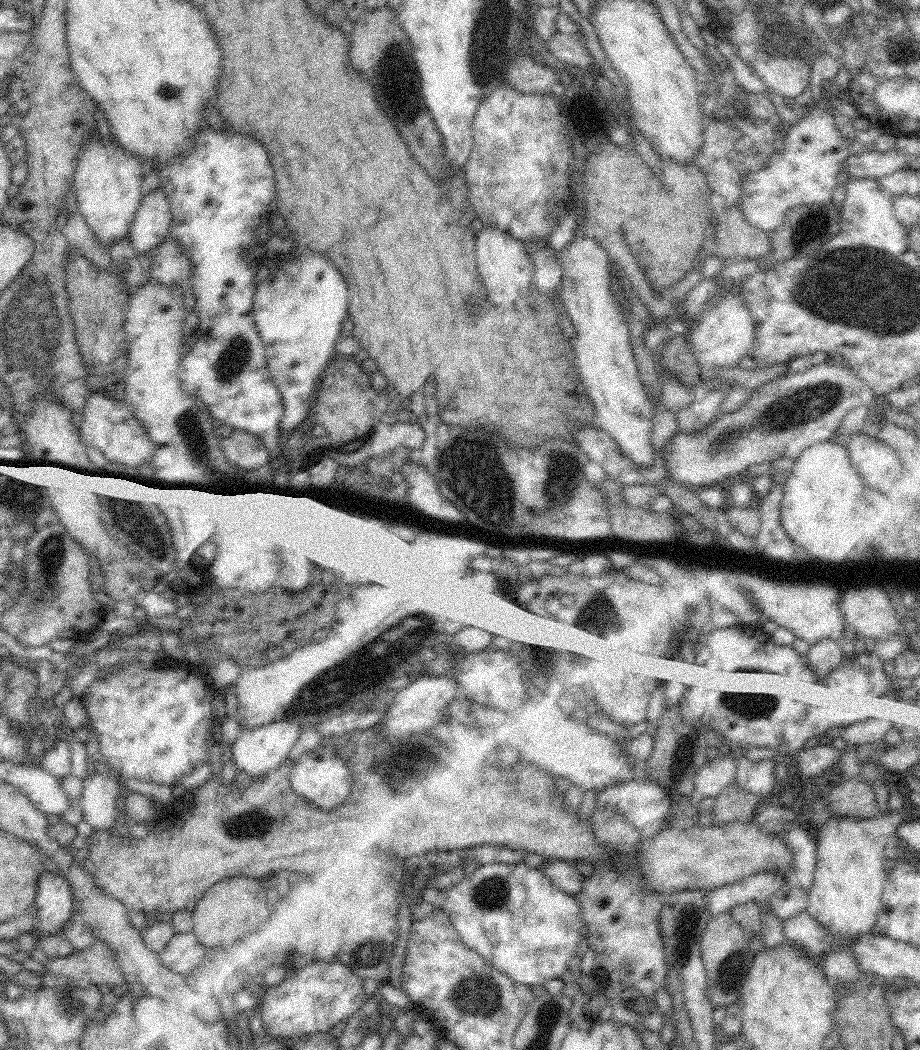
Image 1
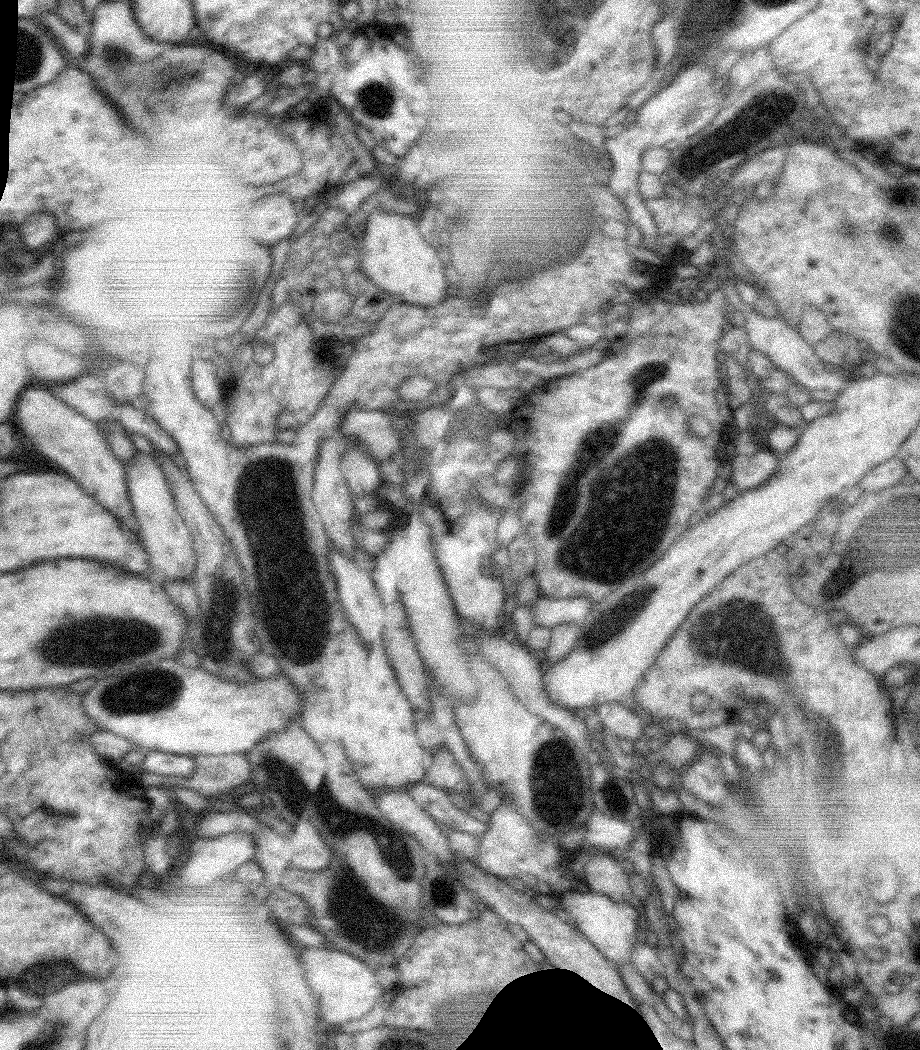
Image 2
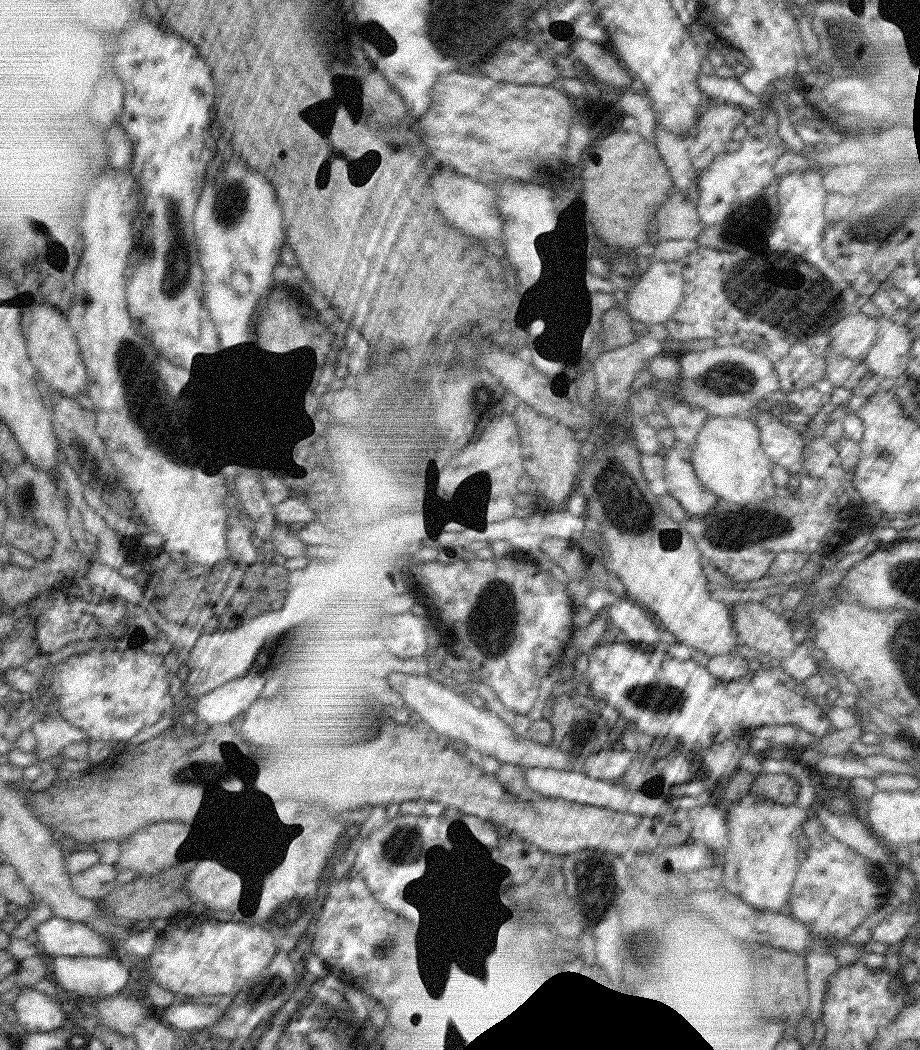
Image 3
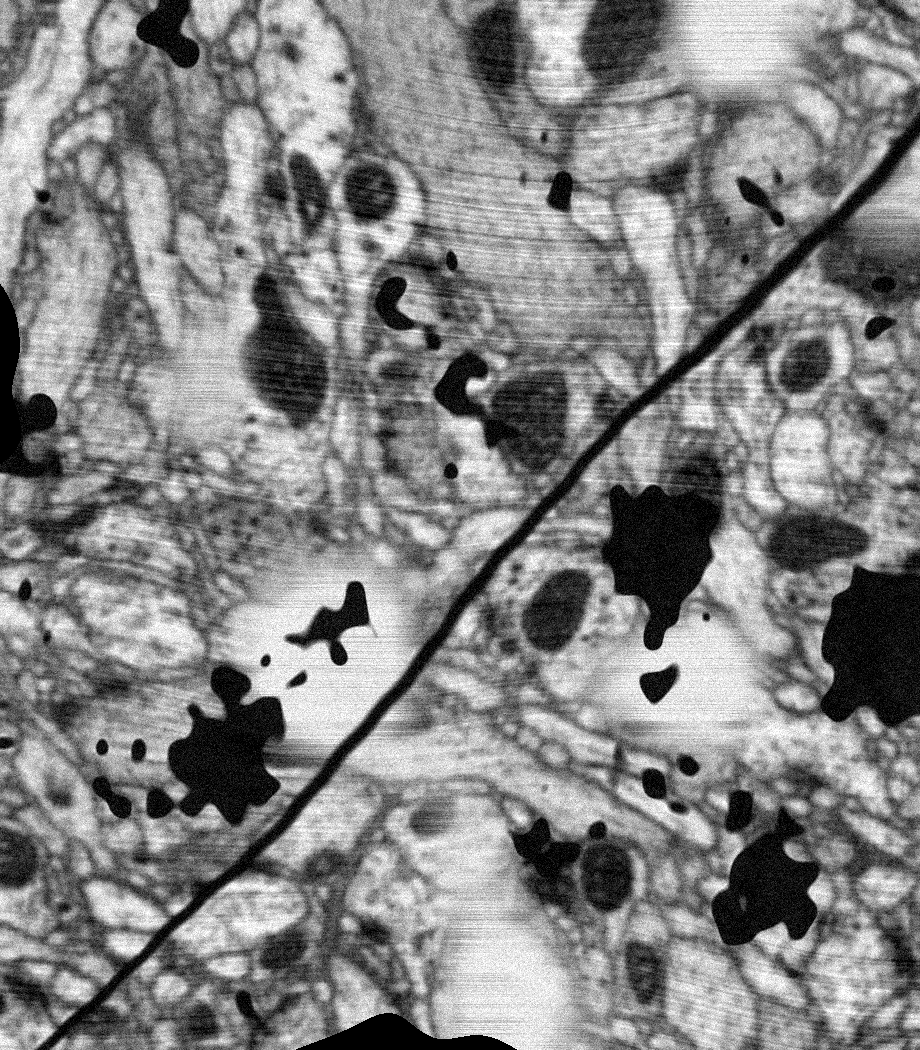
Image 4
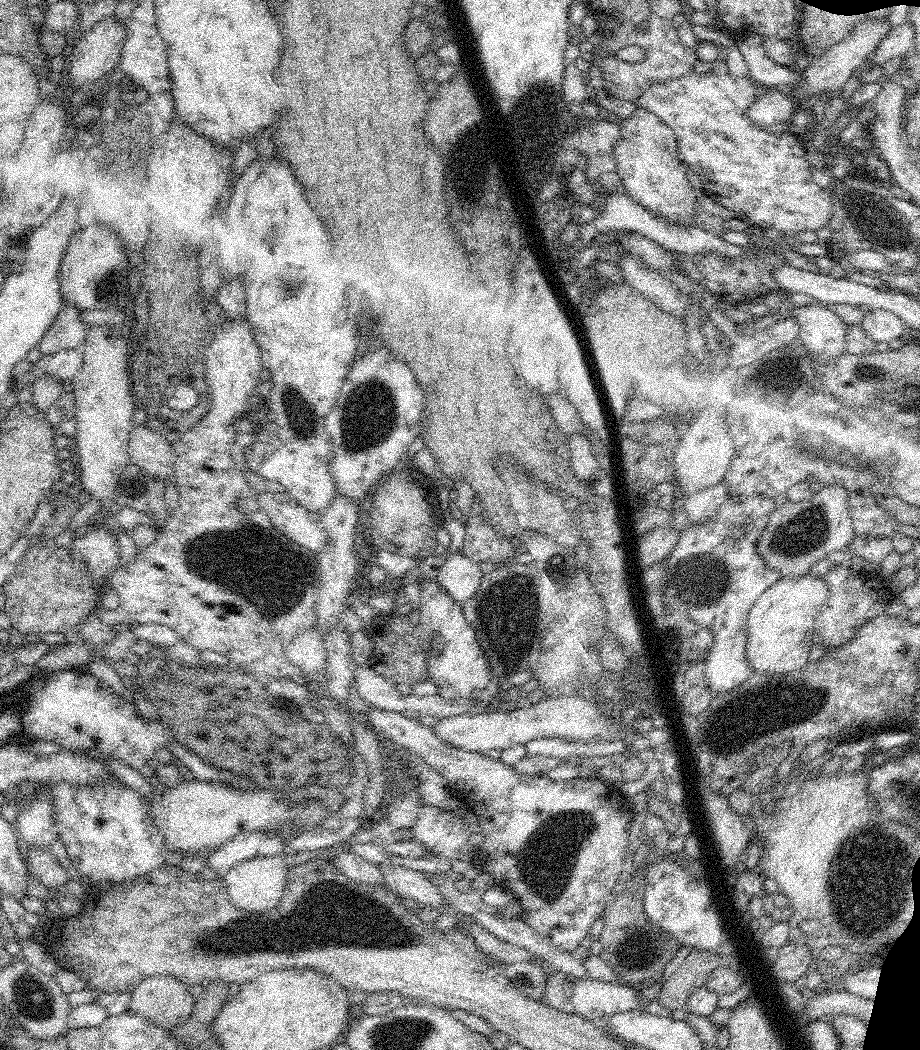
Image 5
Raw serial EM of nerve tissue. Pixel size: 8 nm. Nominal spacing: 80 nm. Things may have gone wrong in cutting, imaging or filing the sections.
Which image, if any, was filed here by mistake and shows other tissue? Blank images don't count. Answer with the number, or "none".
2

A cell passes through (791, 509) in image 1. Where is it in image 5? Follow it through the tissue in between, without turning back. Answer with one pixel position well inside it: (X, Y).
(782, 623)

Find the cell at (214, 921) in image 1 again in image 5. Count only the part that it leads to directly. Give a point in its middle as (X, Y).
(161, 999)

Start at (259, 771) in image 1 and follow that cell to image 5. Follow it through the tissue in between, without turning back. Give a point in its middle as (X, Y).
(252, 846)

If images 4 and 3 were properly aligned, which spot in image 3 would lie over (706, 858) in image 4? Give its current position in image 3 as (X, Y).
(676, 827)

